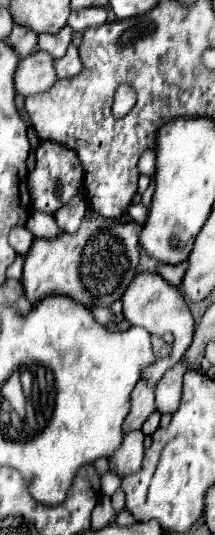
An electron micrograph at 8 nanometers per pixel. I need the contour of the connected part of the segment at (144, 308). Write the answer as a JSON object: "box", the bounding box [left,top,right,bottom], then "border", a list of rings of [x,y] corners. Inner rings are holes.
{"box":[122,272,194,386],"border":[[[140,272],[136,274],[136,278],[130,282],[128,290],[124,292],[122,296],[122,302],[124,302],[124,318],[132,324],[132,326],[144,326],[152,336],[164,336],[164,334],[172,334],[174,336],[174,342],[172,342],[172,352],[170,356],[162,358],[162,360],[156,360],[154,364],[148,364],[144,370],[142,370],[142,380],[146,380],[146,384],[150,386],[156,386],[160,382],[160,378],[174,366],[182,360],[186,348],[192,344],[192,336],[194,336],[194,316],[182,296],[182,292],[168,284],[162,276],[158,274],[152,274],[152,272]]]}

